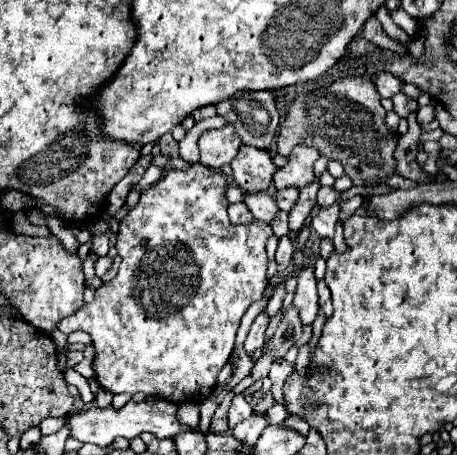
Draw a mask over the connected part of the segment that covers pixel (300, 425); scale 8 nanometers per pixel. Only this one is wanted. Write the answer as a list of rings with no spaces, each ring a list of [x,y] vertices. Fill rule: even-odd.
[[[291,415],[282,423],[283,426],[297,430],[301,435],[306,436],[310,429],[307,422],[297,415]]]

